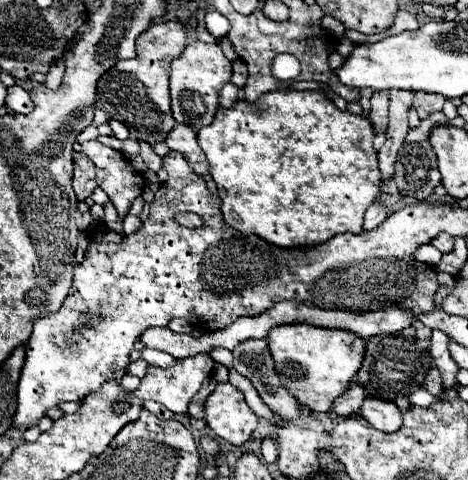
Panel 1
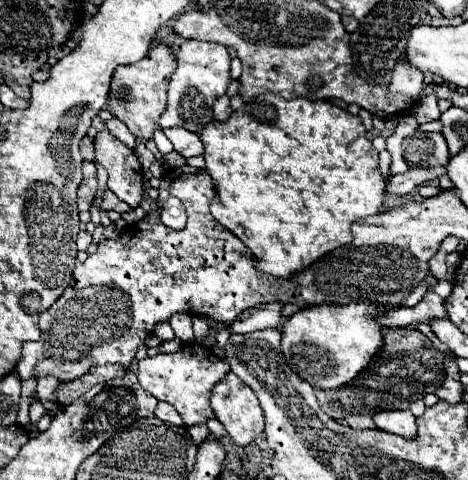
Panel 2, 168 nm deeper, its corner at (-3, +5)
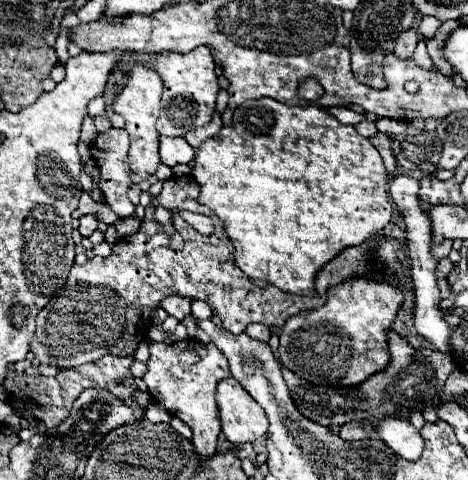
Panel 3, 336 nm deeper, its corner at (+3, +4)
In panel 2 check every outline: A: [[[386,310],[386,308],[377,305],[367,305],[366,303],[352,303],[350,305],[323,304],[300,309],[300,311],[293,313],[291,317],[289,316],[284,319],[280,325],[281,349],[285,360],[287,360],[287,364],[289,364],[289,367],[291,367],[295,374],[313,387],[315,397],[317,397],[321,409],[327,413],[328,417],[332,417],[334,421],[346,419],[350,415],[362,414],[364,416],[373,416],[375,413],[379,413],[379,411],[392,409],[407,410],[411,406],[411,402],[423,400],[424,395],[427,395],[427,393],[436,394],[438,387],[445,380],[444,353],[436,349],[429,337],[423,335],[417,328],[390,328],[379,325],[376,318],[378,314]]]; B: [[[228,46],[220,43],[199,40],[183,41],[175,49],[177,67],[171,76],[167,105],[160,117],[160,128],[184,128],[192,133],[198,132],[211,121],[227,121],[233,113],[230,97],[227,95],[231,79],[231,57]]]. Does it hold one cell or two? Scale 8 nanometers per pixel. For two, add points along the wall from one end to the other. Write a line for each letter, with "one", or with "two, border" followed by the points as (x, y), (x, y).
A: two, border (382, 327), (380, 329), (382, 344), (351, 380), (334, 390), (314, 390)
B: two, border (226, 94), (222, 94), (212, 105), (214, 119)

